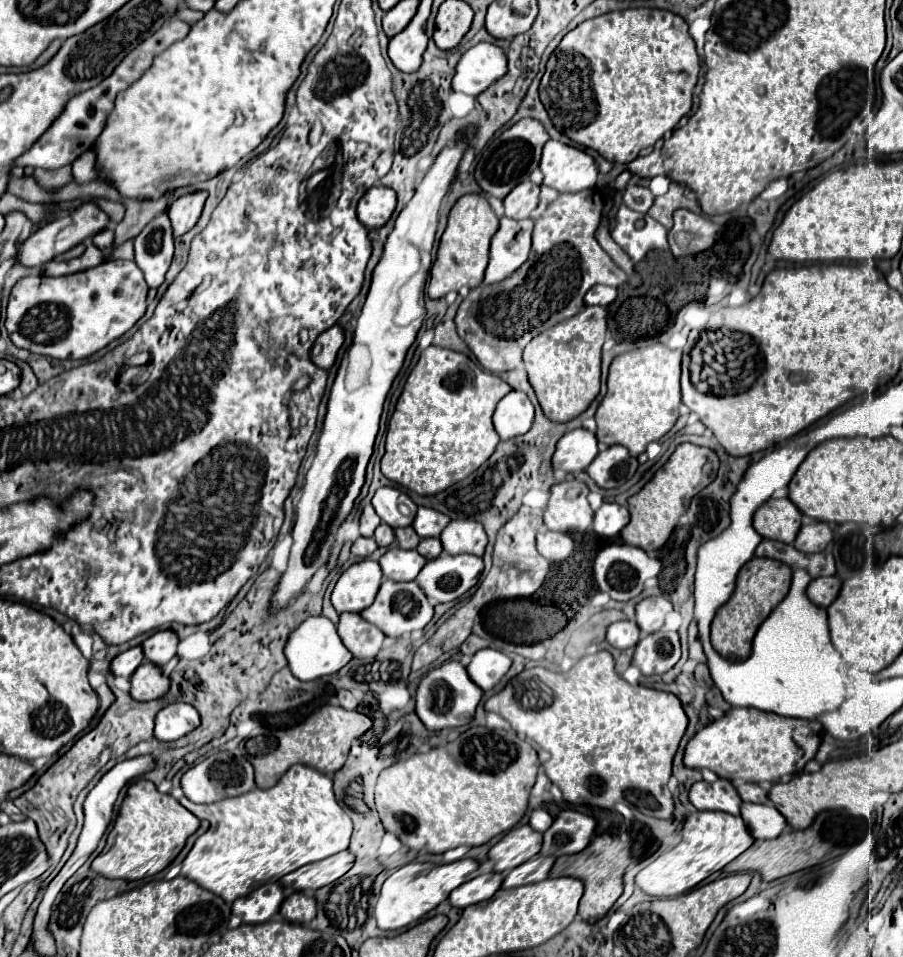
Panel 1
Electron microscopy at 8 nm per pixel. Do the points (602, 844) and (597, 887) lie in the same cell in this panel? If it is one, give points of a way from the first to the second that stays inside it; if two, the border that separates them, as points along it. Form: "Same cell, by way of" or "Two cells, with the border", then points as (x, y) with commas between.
Same cell, by way of (600, 866)

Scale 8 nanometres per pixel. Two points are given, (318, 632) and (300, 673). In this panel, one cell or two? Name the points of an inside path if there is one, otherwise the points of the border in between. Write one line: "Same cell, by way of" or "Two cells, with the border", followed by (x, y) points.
Same cell, by way of (311, 653)

